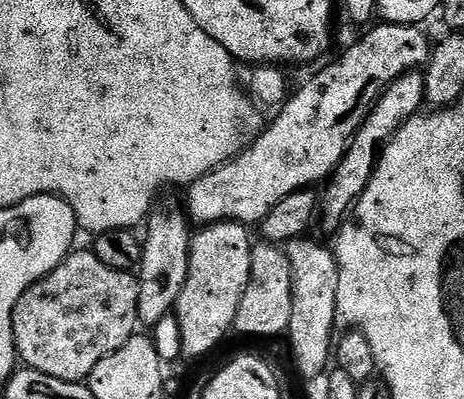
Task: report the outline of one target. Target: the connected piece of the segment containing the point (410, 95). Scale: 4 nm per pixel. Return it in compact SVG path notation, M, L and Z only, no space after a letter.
M422 70L398 75L383 90L383 95L375 103L375 108L368 113L361 129L357 129L355 136L351 138L345 157L339 162L337 169L330 179L326 180L325 186L322 188L324 191L321 191L321 223L323 219L325 230L335 233L343 226L345 220L352 214L355 204L365 193L384 147L414 115L420 114L422 107L419 106L424 106L424 103L425 81Z

